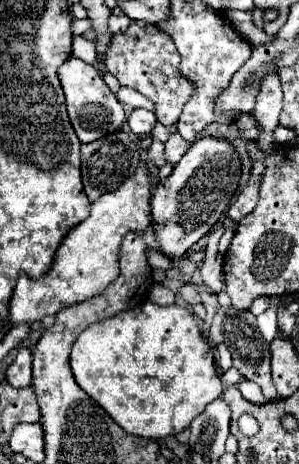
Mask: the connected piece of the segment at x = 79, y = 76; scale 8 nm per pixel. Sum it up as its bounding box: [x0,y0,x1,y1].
[59,57,125,143]

